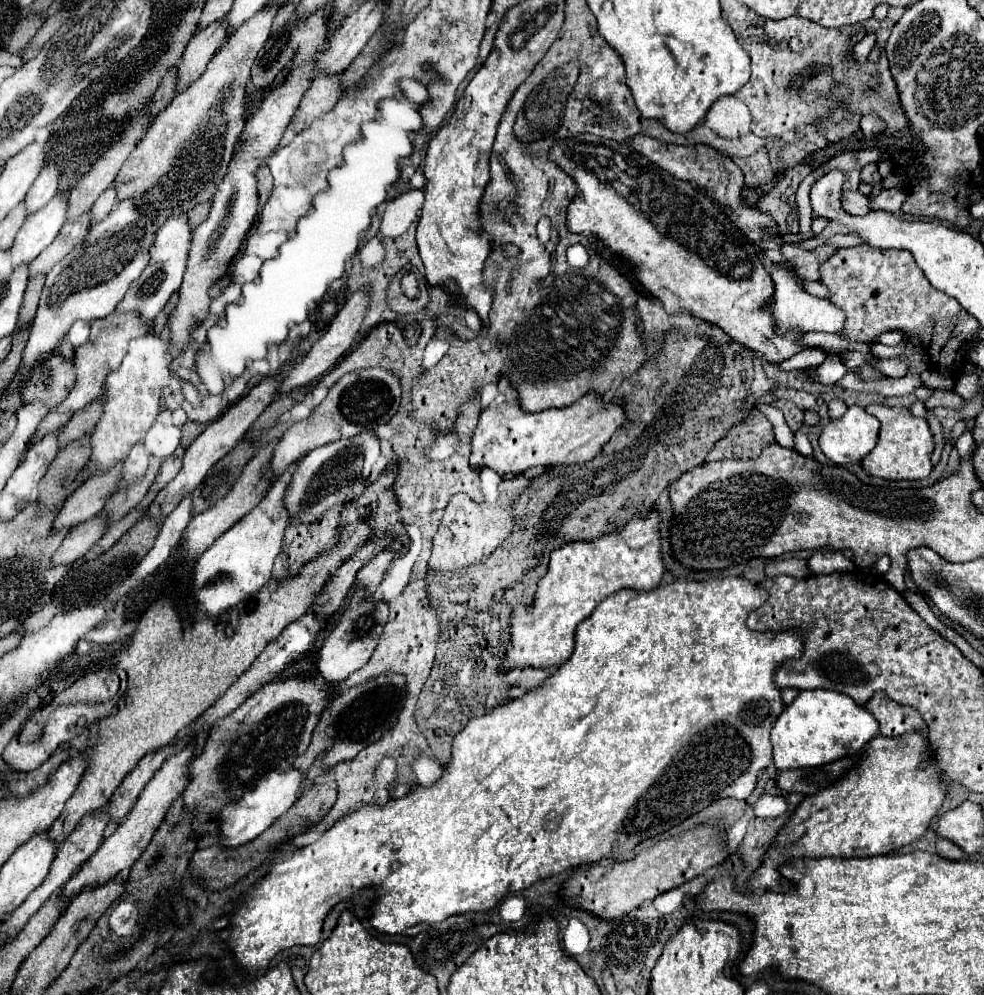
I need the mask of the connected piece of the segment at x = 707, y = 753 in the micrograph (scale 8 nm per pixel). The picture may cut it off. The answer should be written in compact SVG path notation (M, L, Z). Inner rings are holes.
M724 577L710 581L674 581L670 585L656 587L648 593L638 593L632 589L622 589L606 597L592 615L576 627L574 653L566 663L562 663L542 685L530 689L520 699L506 701L494 707L482 717L474 717L466 723L462 733L452 741L452 759L446 765L442 777L430 785L412 785L402 797L390 795L386 803L360 803L344 817L340 817L334 827L322 833L322 837L302 849L296 849L288 859L274 863L272 871L262 877L248 893L240 895L242 905L234 907L234 917L230 919L230 937L226 945L234 953L236 965L242 973L252 975L268 965L268 961L294 945L316 945L322 935L322 923L334 905L348 899L350 893L362 891L366 887L374 889L374 903L368 913L372 927L378 933L388 935L418 935L422 929L448 919L450 915L480 913L494 909L500 899L528 889L536 881L548 879L552 875L564 873L580 865L592 865L600 861L620 861L622 855L630 853L640 841L656 837L686 817L702 811L712 801L722 797L746 799L758 779L758 771L772 761L770 745L770 725L782 713L784 703L780 699L780 689L774 685L774 673L778 665L794 655L802 655L802 637L796 631L766 631L754 633L746 627L748 613L758 609L768 597L756 583L744 577Z

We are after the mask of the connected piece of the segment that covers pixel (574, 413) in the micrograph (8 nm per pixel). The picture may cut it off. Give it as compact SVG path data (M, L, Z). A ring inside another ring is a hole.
M508 379L498 383L498 387L506 399L482 409L472 435L470 467L490 467L500 477L526 475L534 467L546 467L560 475L572 465L580 465L598 457L602 447L628 419L620 403L604 403L596 391L586 393L566 409L528 413L520 407L518 389Z

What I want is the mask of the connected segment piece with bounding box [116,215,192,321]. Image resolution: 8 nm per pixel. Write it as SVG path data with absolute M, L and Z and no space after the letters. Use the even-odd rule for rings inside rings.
M176 215L172 219L168 219L156 235L156 243L150 251L150 263L144 269L144 273L132 283L130 291L126 293L124 301L118 305L116 313L120 311L132 311L138 309L140 315L148 321L154 321L154 317L160 313L160 309L166 305L166 301L170 299L170 295L174 291L180 289L182 283L182 275L186 269L186 259L188 259L188 249L190 249L190 241L192 241L192 229L188 225L188 215Z

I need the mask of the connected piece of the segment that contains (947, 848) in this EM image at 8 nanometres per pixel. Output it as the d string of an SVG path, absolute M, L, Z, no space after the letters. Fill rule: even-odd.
M938 839L938 841L936 841L936 853L938 853L940 857L950 859L950 861L958 861L958 859L964 857L964 853L962 853L952 841L946 841L946 839Z

